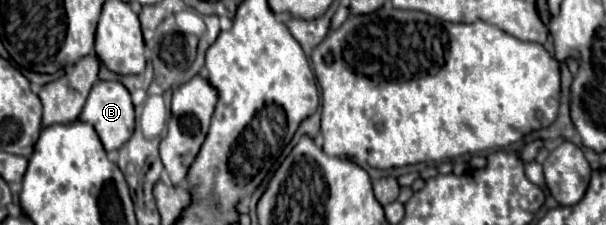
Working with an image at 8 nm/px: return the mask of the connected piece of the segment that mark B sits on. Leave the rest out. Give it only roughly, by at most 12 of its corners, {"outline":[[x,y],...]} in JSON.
{"outline":[[118,80],[92,86],[82,122],[106,152],[134,132],[134,104]]}

